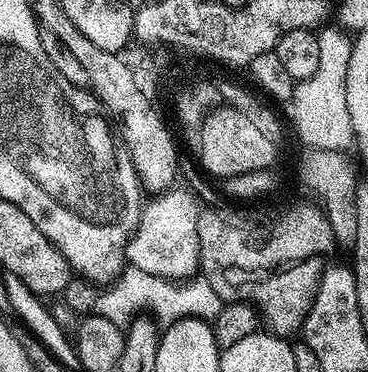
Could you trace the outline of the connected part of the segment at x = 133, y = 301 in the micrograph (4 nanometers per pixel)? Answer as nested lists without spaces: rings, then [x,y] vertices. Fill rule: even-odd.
[[[128,266],[107,290],[101,291],[96,297],[95,315],[110,318],[110,322],[128,326],[141,314],[155,318],[161,325],[173,324],[175,320],[215,320],[217,314],[224,309],[225,301],[203,278],[192,278],[187,282],[163,280],[161,276],[146,274],[146,270]]]

